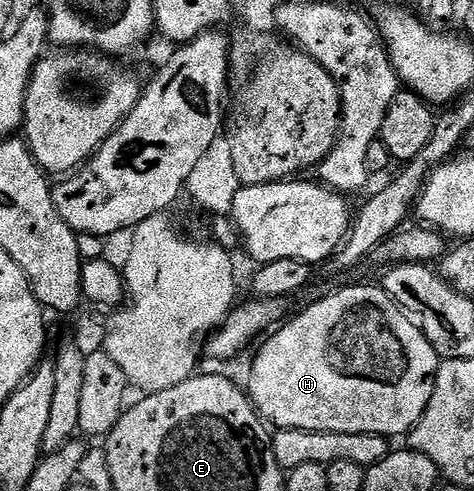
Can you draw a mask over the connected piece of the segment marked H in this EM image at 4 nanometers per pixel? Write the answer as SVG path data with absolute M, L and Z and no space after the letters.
M370 284L342 288L308 305L299 316L291 315L264 343L250 368L248 395L275 429L405 437L432 398L440 363L432 342L428 342L418 325L384 289Z

